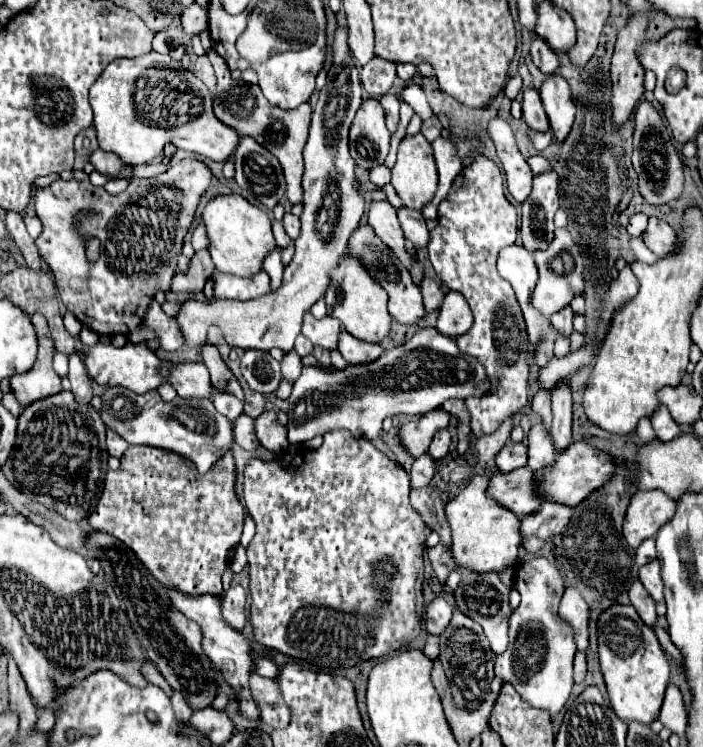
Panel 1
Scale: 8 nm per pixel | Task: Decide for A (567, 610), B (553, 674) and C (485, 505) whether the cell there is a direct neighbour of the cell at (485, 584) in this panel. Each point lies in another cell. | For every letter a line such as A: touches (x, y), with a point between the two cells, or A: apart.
A: apart
B: touches (507, 635)
C: touches (479, 571)

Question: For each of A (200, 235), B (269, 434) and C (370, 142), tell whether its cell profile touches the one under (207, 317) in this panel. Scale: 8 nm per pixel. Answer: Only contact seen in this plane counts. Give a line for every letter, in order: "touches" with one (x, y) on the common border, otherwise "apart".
A: apart
B: apart
C: touches (348, 136)

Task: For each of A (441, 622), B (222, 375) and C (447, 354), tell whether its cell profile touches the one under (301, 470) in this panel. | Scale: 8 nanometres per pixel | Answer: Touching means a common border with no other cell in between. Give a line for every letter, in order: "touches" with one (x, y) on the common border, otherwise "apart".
A: touches (423, 619)
B: apart
C: touches (349, 432)

